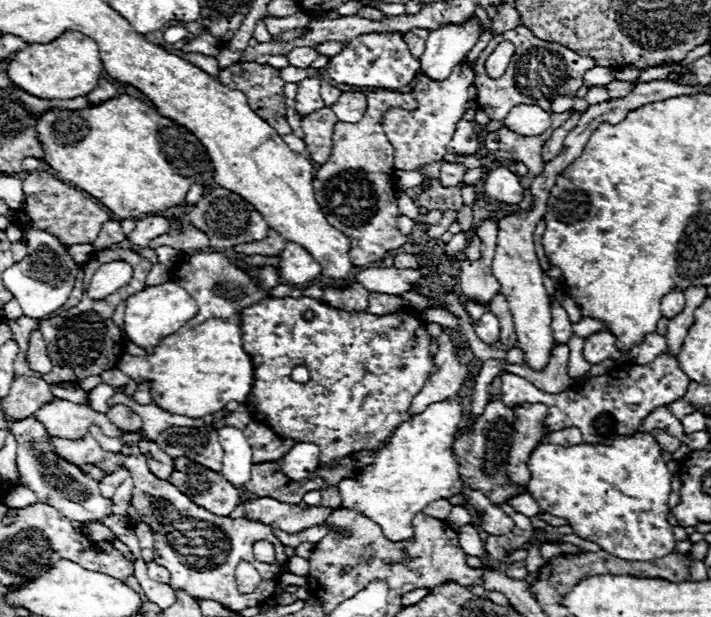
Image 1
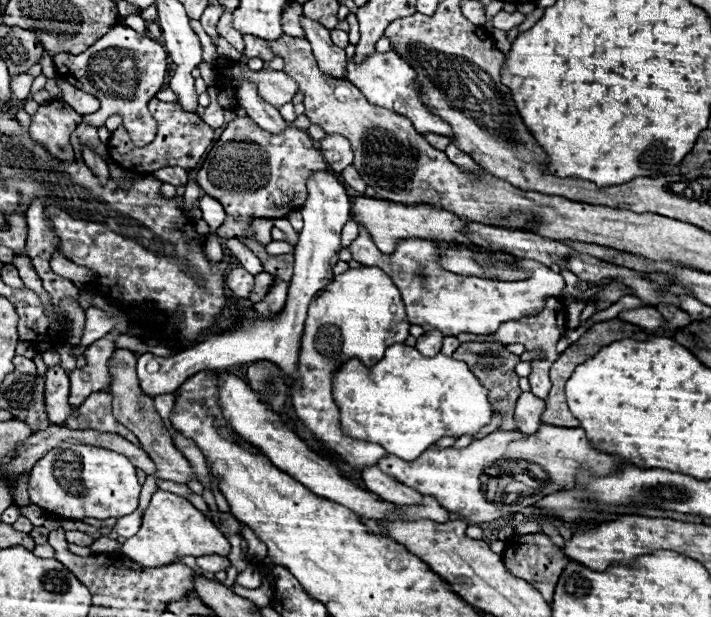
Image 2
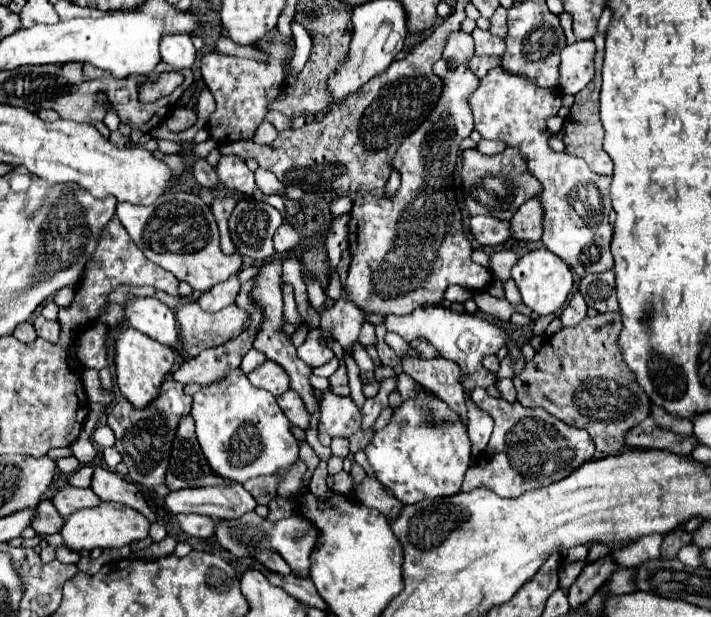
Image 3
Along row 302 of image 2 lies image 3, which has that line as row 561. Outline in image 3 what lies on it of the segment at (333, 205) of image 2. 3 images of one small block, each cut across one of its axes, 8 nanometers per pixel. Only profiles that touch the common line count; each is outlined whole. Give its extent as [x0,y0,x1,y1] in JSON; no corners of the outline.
[216,512,318,578]

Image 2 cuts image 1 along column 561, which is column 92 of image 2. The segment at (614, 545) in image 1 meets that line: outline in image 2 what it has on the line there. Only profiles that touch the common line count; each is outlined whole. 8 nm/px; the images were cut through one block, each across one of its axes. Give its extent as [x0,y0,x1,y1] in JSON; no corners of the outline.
[28,444,140,520]

